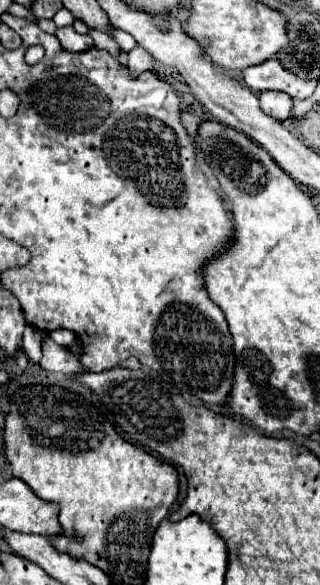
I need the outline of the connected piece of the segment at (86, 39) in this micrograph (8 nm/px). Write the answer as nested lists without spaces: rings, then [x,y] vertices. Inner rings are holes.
[[[72,25],[58,28],[55,36],[59,39],[62,47],[69,53],[79,53],[87,51],[93,47],[93,39],[88,34],[78,34]]]

